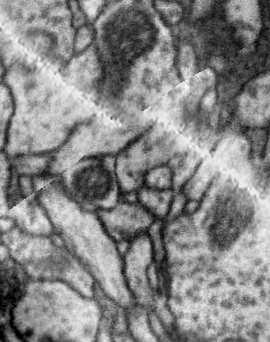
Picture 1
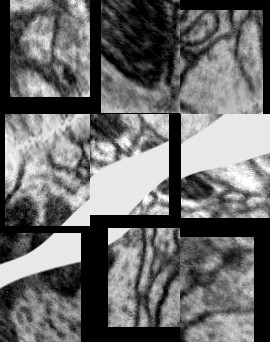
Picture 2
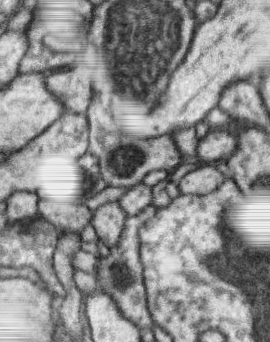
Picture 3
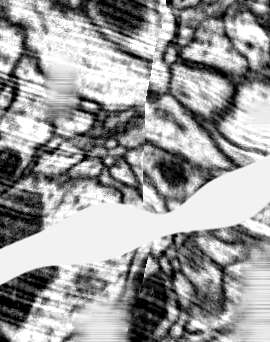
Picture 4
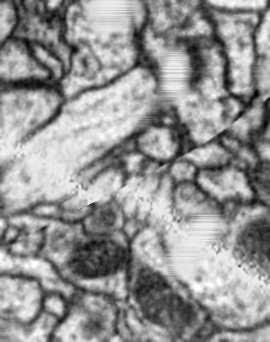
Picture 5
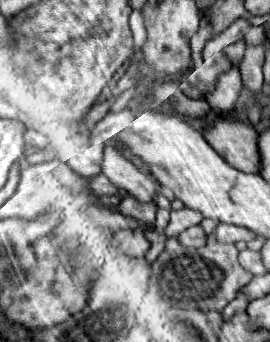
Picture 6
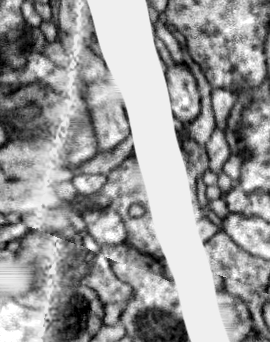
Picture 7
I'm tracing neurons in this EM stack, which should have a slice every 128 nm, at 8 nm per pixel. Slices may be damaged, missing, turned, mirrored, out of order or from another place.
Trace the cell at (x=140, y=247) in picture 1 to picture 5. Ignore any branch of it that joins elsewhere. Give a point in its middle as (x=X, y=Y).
(x=108, y=184)

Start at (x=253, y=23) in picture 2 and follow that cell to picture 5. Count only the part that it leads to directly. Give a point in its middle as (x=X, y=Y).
(x=0, y=23)

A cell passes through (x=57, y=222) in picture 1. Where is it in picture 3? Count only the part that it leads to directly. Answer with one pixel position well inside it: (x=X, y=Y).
(x=114, y=337)

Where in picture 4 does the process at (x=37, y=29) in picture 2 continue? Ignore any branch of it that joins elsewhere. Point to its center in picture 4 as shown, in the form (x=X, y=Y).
(x=2, y=101)

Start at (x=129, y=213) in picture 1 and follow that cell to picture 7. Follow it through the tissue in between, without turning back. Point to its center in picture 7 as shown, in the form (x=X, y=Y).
(x=13, y=232)

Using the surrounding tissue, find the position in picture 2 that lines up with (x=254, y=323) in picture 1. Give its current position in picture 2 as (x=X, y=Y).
(x=26, y=338)

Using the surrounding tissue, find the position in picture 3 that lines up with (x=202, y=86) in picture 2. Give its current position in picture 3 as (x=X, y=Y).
(x=56, y=99)

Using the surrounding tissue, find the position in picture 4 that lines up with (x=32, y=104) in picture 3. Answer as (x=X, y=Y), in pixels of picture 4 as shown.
(x=233, y=103)

